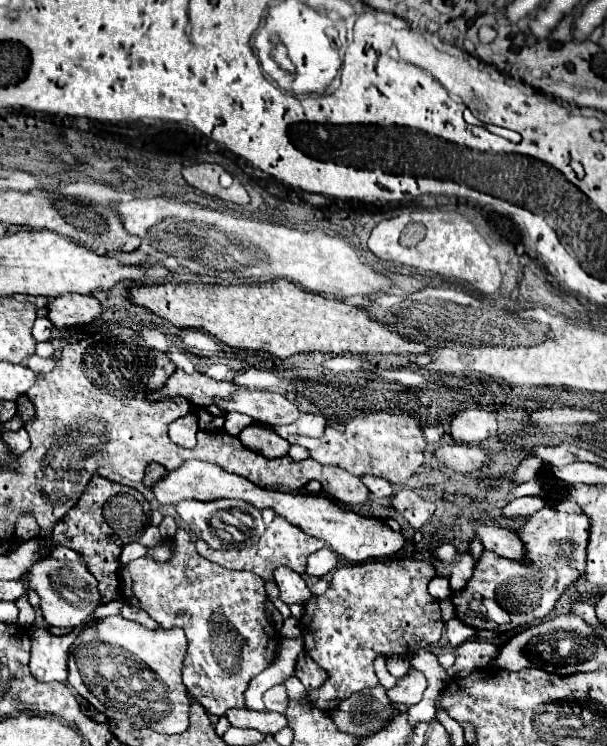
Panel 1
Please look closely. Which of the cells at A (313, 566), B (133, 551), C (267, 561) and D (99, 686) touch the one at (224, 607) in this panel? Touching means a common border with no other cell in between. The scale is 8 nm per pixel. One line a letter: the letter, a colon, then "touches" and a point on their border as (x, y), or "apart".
A: apart
B: touches (133, 559)
C: touches (225, 567)
D: touches (183, 655)

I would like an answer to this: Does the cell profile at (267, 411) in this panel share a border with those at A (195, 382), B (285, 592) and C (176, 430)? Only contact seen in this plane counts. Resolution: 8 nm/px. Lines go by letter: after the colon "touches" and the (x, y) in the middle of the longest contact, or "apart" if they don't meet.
A: touches (228, 398)
B: apart
C: apart

